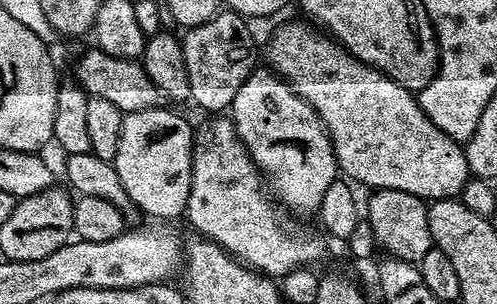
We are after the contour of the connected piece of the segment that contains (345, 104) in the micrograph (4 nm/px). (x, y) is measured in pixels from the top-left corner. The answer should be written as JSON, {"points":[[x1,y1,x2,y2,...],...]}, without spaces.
{"points":[[302,22,283,23,272,33,271,44,267,47,267,59,271,62,268,64,270,70,284,79,301,98,309,101,309,105,313,105,329,133,340,172,356,184,364,183,367,189,401,189,424,201,462,196,463,186,472,178,466,150,455,139,441,133,429,117,425,117,418,98,412,92,406,91,385,73,353,57,320,28,310,22]]}

